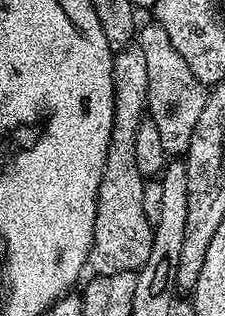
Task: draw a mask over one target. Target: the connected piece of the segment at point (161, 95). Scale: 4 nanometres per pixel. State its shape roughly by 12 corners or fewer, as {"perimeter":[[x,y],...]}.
{"perimeter":[[140,28],[148,106],[170,107],[192,128],[207,87],[191,73],[167,29]]}

